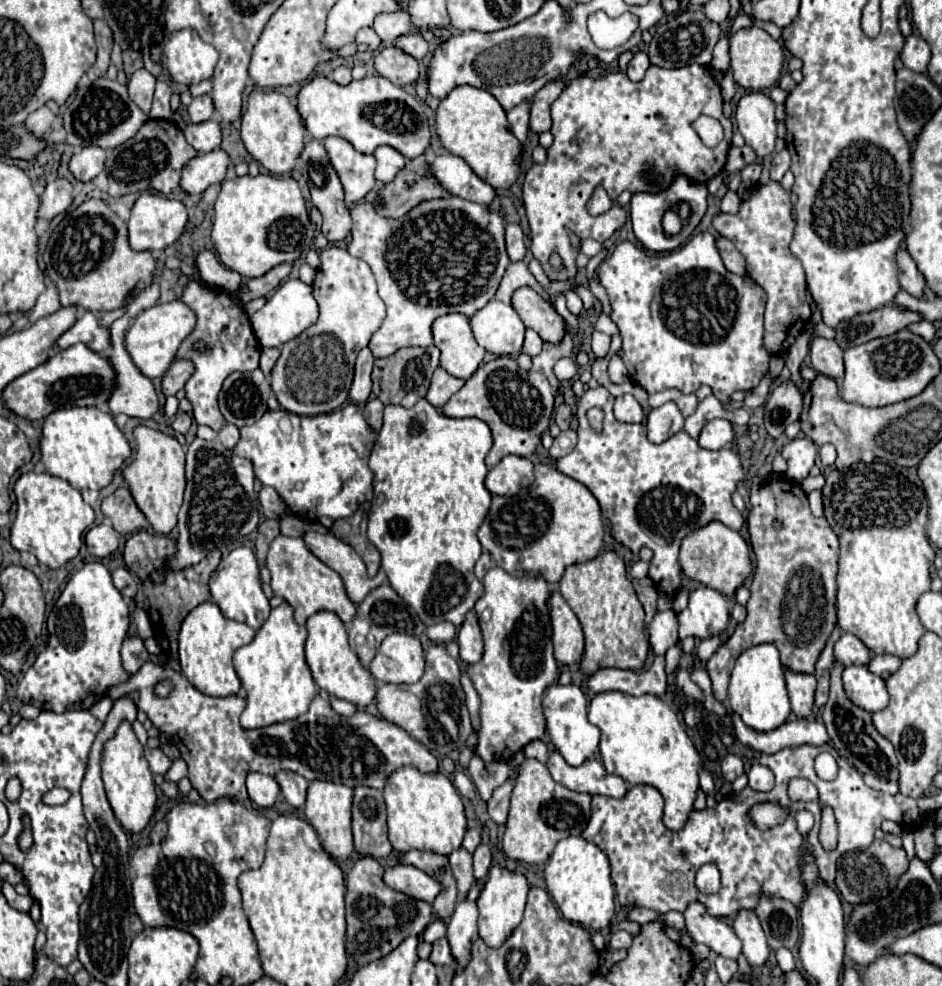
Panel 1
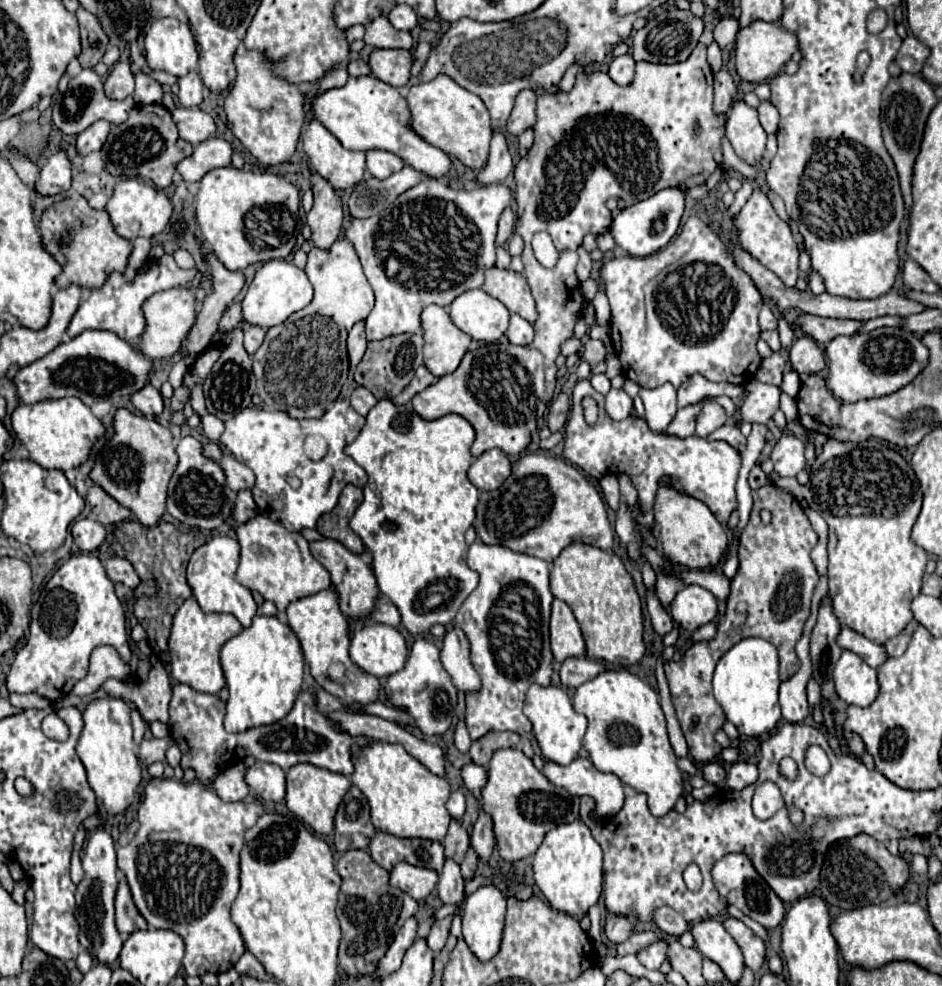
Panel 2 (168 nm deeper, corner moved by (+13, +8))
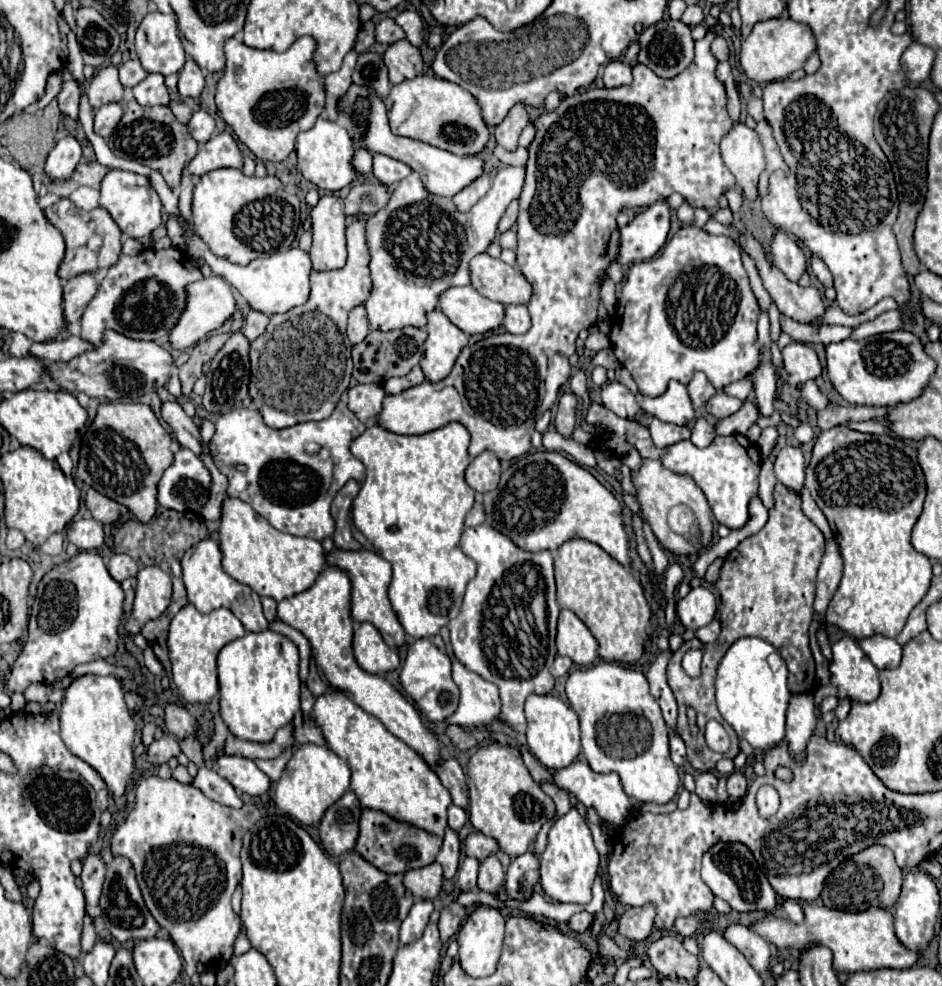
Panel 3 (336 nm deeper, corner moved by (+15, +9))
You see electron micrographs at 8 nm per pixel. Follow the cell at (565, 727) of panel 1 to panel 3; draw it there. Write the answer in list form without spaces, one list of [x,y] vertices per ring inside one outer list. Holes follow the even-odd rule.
[[[532,694],[526,700],[526,718],[528,748],[548,770],[566,768],[576,760],[580,752],[580,722],[576,712],[572,712],[572,708],[566,702],[552,694]]]

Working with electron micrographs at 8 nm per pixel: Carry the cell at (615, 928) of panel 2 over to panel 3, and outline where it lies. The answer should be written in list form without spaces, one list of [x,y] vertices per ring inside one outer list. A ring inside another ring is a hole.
[[[640,906],[640,908],[628,908],[618,918],[618,934],[640,942],[644,940],[654,926],[654,906]]]

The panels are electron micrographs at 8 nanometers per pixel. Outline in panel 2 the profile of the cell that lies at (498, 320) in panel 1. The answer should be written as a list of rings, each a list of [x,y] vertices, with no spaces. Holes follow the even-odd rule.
[[[470,289],[450,303],[450,319],[476,341],[494,343],[508,329],[508,309],[482,289]]]

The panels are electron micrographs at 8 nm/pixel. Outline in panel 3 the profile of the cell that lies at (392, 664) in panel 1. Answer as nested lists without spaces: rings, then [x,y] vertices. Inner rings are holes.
[[[360,622],[354,630],[354,656],[360,668],[370,674],[386,674],[400,664],[398,652],[390,648],[382,634],[370,622]]]

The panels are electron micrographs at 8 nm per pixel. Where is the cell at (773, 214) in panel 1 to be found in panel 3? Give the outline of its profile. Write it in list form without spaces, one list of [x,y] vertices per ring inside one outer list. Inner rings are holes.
[[[776,232],[770,248],[776,268],[780,268],[788,276],[788,280],[798,282],[798,278],[806,270],[806,256],[804,250],[798,246],[798,242],[790,238],[786,232]]]

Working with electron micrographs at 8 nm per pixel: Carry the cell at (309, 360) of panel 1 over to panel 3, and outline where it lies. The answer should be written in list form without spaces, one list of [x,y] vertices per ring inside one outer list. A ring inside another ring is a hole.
[[[364,220],[346,228],[348,260],[340,270],[310,274],[310,298],[286,314],[270,318],[268,328],[250,344],[250,396],[264,422],[272,428],[288,428],[308,420],[324,420],[332,414],[352,378],[352,344],[346,336],[348,312],[364,304],[372,290]]]

